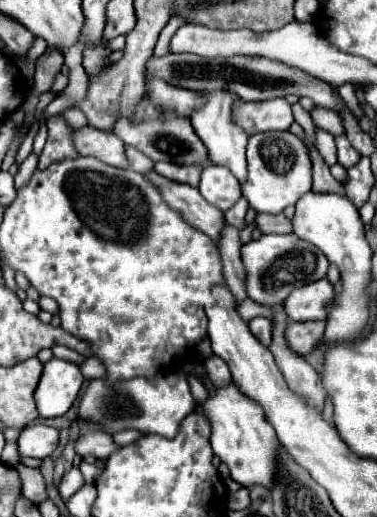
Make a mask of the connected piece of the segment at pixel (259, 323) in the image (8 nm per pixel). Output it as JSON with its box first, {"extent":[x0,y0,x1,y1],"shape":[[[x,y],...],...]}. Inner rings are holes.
{"extent":[250,316,272,346],"shape":[[[262,316],[252,318],[252,320],[250,320],[250,330],[252,330],[252,334],[254,334],[262,344],[268,346],[268,344],[272,342],[272,320],[262,318]]]}

